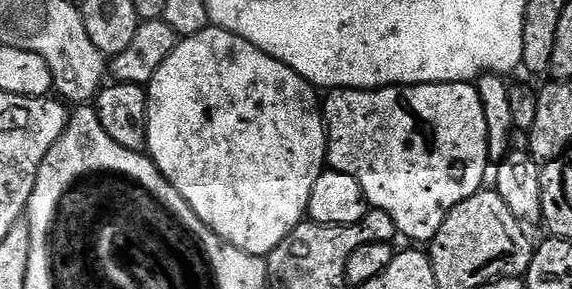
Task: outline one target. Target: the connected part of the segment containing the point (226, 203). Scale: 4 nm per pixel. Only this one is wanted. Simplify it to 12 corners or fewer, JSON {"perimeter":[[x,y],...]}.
{"perimeter":[[224,28],[146,85],[145,152],[264,258],[327,164],[308,80]]}

